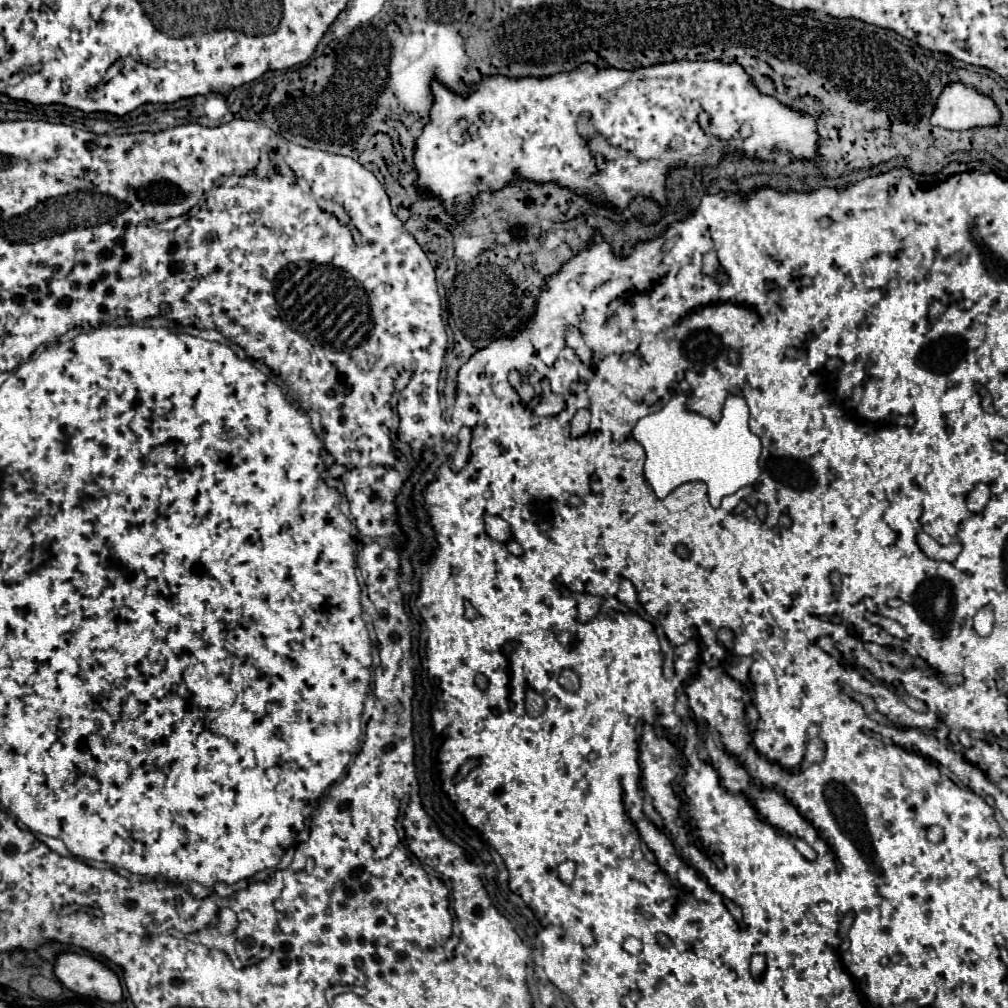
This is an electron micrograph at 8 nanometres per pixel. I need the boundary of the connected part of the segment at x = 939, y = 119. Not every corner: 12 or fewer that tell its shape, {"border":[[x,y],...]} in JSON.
{"border":[[955,81],[929,123],[955,131],[1001,125],[991,97]]}

